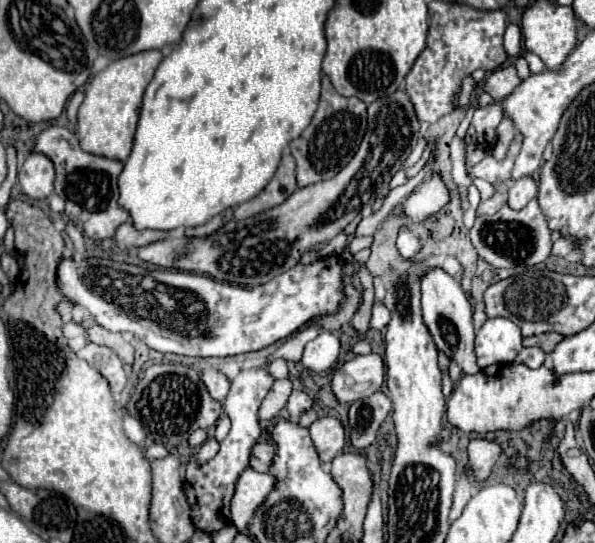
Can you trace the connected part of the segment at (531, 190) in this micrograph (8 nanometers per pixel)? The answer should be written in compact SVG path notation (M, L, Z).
M532 176L516 180L508 190L508 206L514 210L524 208L532 198L536 198L536 180Z

